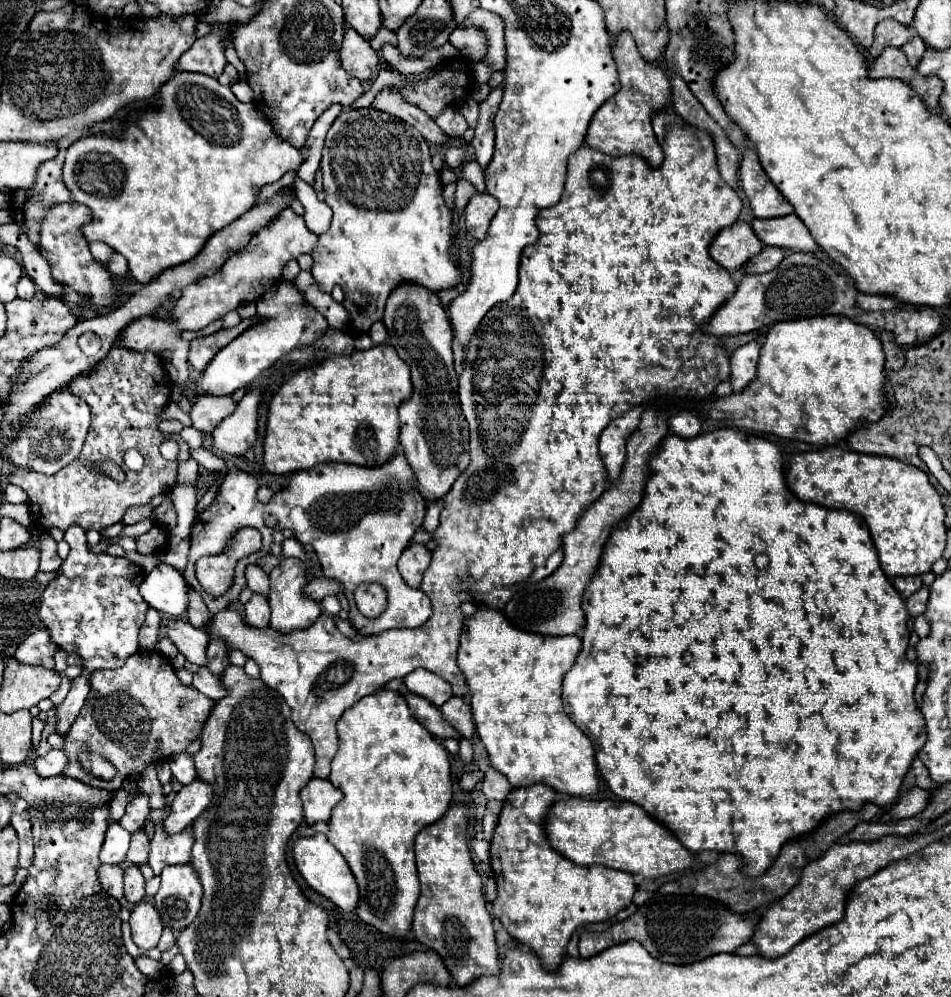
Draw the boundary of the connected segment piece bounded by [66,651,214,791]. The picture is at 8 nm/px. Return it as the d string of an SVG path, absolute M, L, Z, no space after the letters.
M138 651L120 669L94 671L90 675L90 695L66 735L66 751L86 745L88 751L106 757L116 767L116 777L110 781L100 779L94 787L116 791L132 771L142 773L152 763L156 747L162 749L164 759L186 751L188 743L200 735L212 707L212 699L192 687L182 687L166 657L156 651Z

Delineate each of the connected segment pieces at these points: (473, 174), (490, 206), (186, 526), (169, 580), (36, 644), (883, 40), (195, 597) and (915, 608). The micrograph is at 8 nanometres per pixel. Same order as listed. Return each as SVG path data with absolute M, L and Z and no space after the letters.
M464 161L460 167L460 177L468 179L472 185L476 185L478 191L484 191L484 171L478 167L476 161Z
M476 193L464 211L468 233L476 239L484 239L488 225L492 221L492 217L496 215L496 211L498 211L498 201L492 195Z
M176 485L172 489L172 499L174 499L174 509L178 513L178 525L170 529L170 543L168 547L174 547L178 541L188 539L194 519L198 515L196 511L196 487L192 485Z
M166 563L156 565L144 575L140 583L140 595L150 607L172 617L180 617L188 605L186 581L182 573Z
M40 627L40 629L34 629L18 645L14 657L26 665L42 665L46 669L52 669L56 651L58 651L58 647L54 647L54 643L50 643L50 633L46 631L46 627Z
M886 19L878 23L874 31L874 43L870 47L870 55L878 57L886 47L902 47L906 41L914 37L914 29L898 23L896 19Z
M188 587L188 595L190 595L190 605L188 605L188 611L186 611L186 619L194 627L202 627L210 619L210 611L206 609L202 597L192 587Z
M922 587L920 591L916 591L914 595L910 595L906 599L906 607L908 607L908 613L910 617L918 617L924 609L926 609L926 603L928 603L928 587Z

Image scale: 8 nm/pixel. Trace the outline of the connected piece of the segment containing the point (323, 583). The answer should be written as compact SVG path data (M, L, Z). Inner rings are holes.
M316 577L316 579L310 579L304 587L306 595L314 601L320 601L324 599L326 595L338 595L342 593L342 585L334 579L326 579L326 577Z

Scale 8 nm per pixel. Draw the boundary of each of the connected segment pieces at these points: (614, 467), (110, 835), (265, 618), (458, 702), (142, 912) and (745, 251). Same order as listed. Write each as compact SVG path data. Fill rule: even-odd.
M634 407L630 413L614 419L600 435L600 455L608 471L608 481L614 483L620 475L626 459L626 439L638 427L642 407Z
M110 823L104 839L104 847L100 851L100 861L118 865L126 859L128 853L128 843L130 843L130 833L120 827L120 823Z
M254 593L252 599L244 605L246 609L246 623L254 627L266 627L270 623L270 607L262 593Z
M452 697L452 699L448 699L440 707L440 713L446 719L446 723L450 723L462 737L472 739L474 719L472 719L470 705L468 705L468 701L464 697Z
M146 901L136 903L130 913L130 927L132 927L132 939L140 949L152 949L158 945L162 933L162 921L154 905Z
M736 221L732 227L722 229L710 243L710 257L728 271L738 271L750 257L762 251L762 241L754 235L754 229Z

